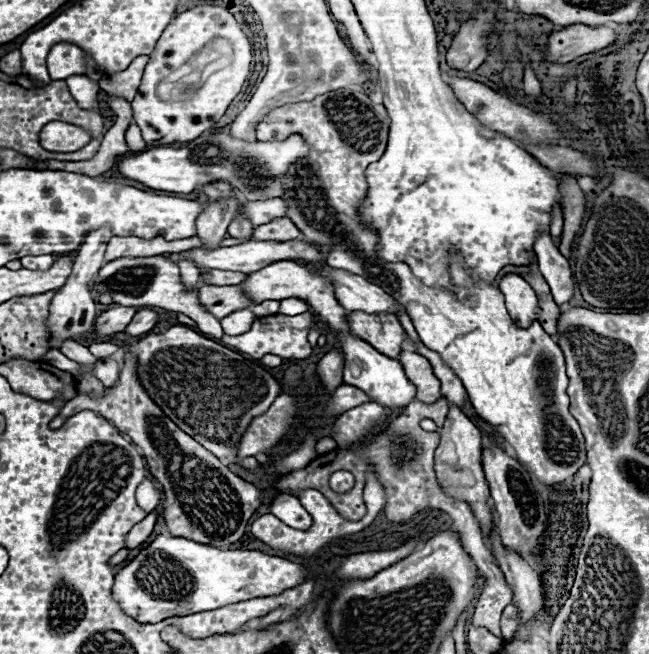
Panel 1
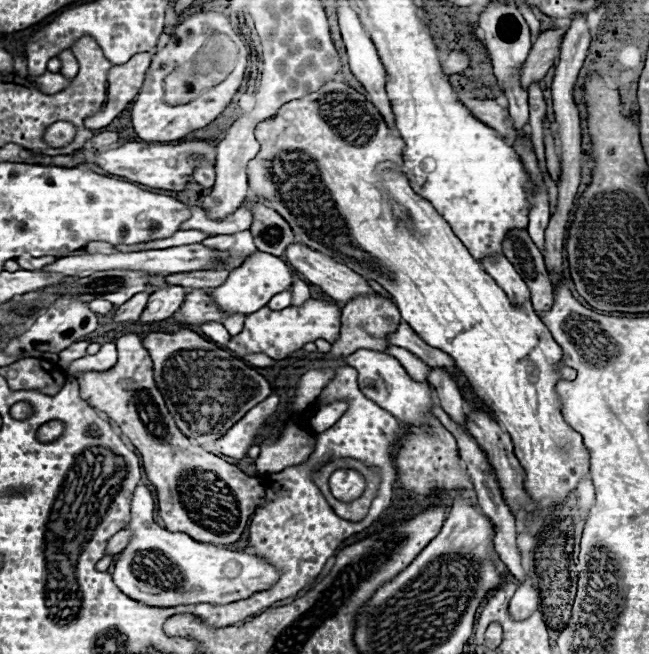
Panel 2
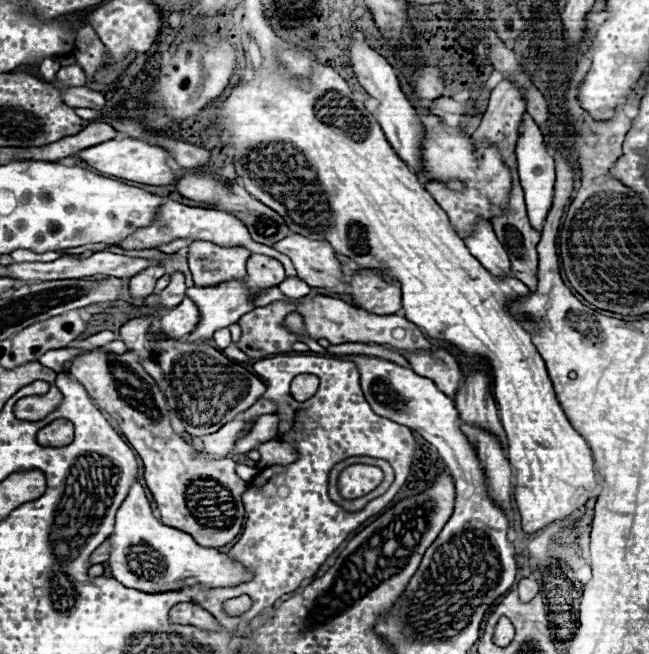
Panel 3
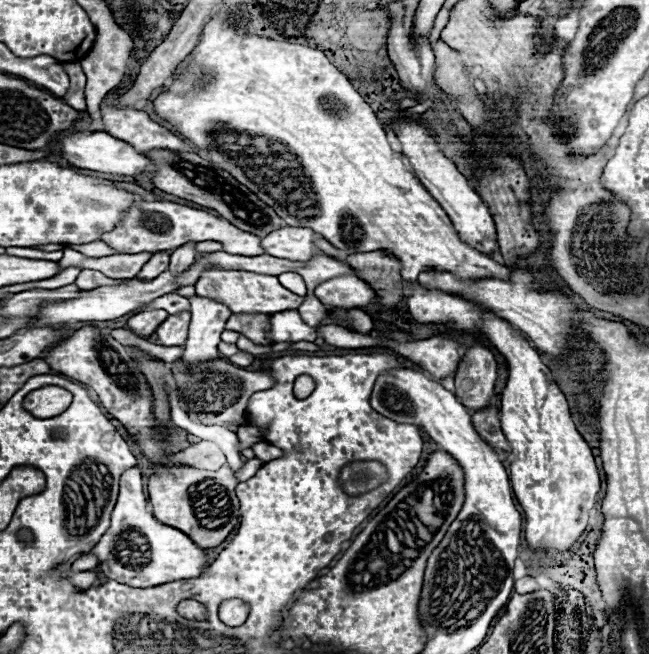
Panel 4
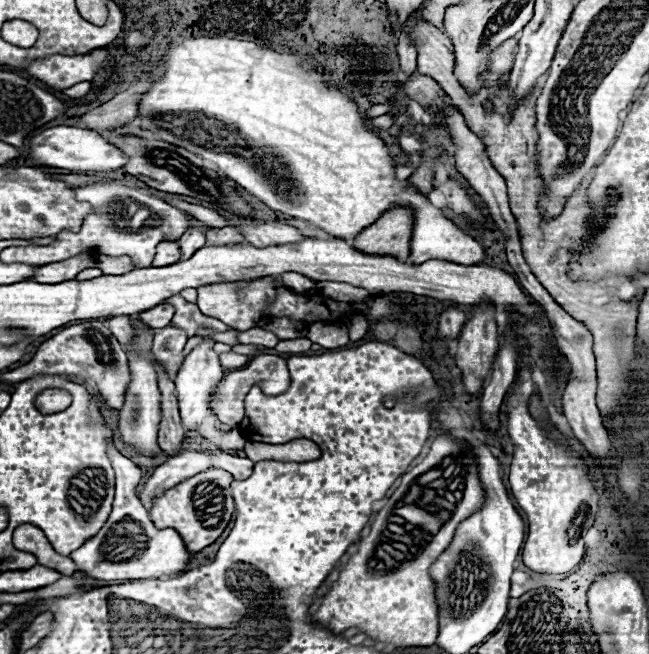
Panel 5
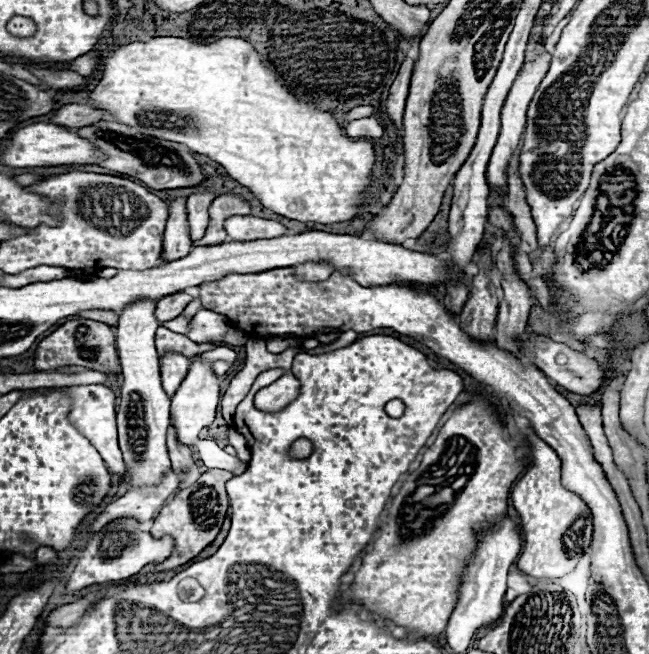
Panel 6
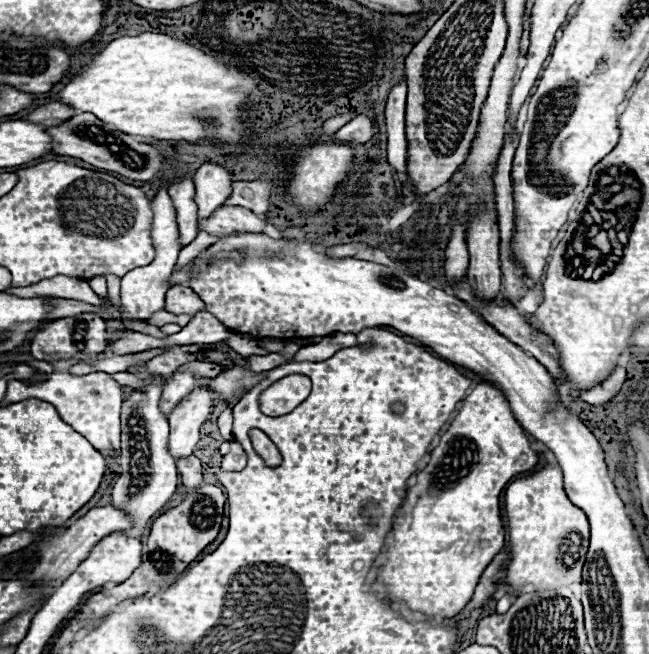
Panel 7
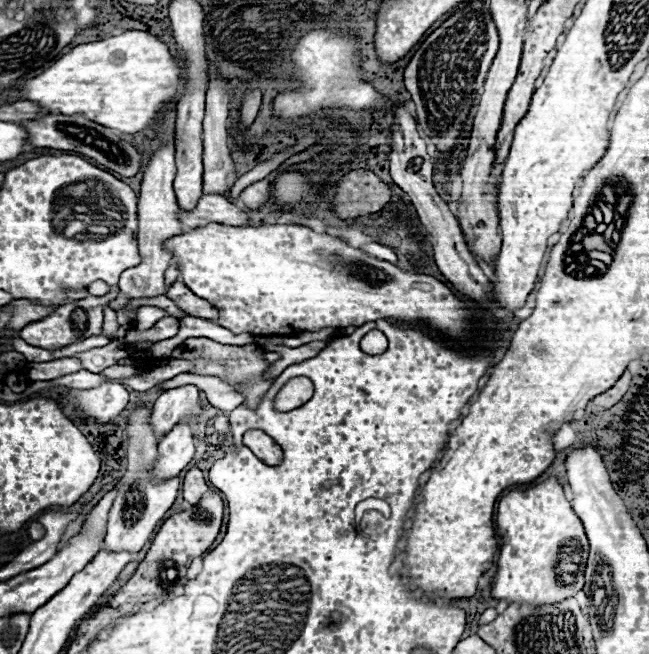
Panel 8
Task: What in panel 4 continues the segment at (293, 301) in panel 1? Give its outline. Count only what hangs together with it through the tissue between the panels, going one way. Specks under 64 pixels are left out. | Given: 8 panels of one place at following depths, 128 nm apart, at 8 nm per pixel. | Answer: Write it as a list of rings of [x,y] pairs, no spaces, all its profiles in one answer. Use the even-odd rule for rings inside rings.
[[[136,202],[128,212],[124,212],[124,220],[112,228],[112,232],[106,232],[100,236],[110,248],[124,254],[136,254],[136,252],[158,252],[158,250],[174,250],[182,246],[184,242],[204,242],[204,240],[216,240],[224,244],[224,252],[242,254],[242,256],[258,256],[264,252],[260,248],[260,238],[252,236],[248,232],[238,230],[234,224],[230,224],[224,218],[212,216],[202,210],[194,210],[182,204],[174,202]]]

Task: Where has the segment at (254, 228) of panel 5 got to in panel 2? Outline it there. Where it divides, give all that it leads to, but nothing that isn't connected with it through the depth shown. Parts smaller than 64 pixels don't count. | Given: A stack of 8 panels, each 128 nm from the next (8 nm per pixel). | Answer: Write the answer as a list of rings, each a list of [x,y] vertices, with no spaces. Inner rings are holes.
[[[292,242],[286,246],[286,258],[296,268],[296,272],[322,292],[326,292],[336,302],[350,302],[360,294],[370,294],[370,284],[356,272],[352,272],[346,264],[324,256],[322,252],[308,248],[302,242]]]

